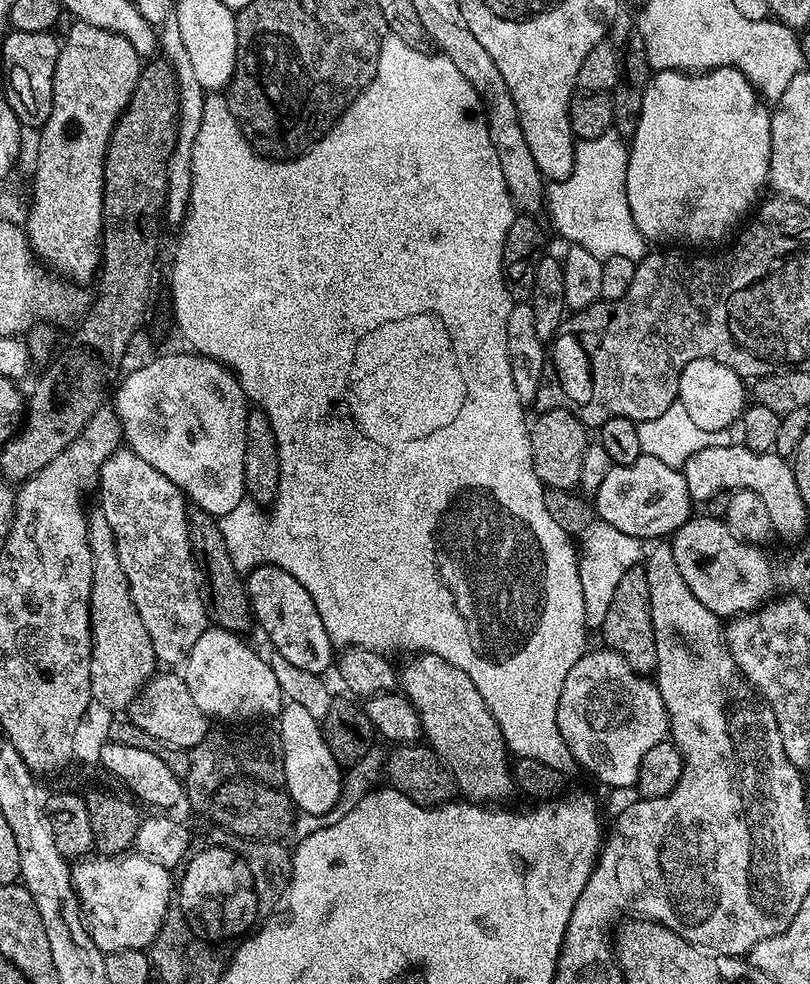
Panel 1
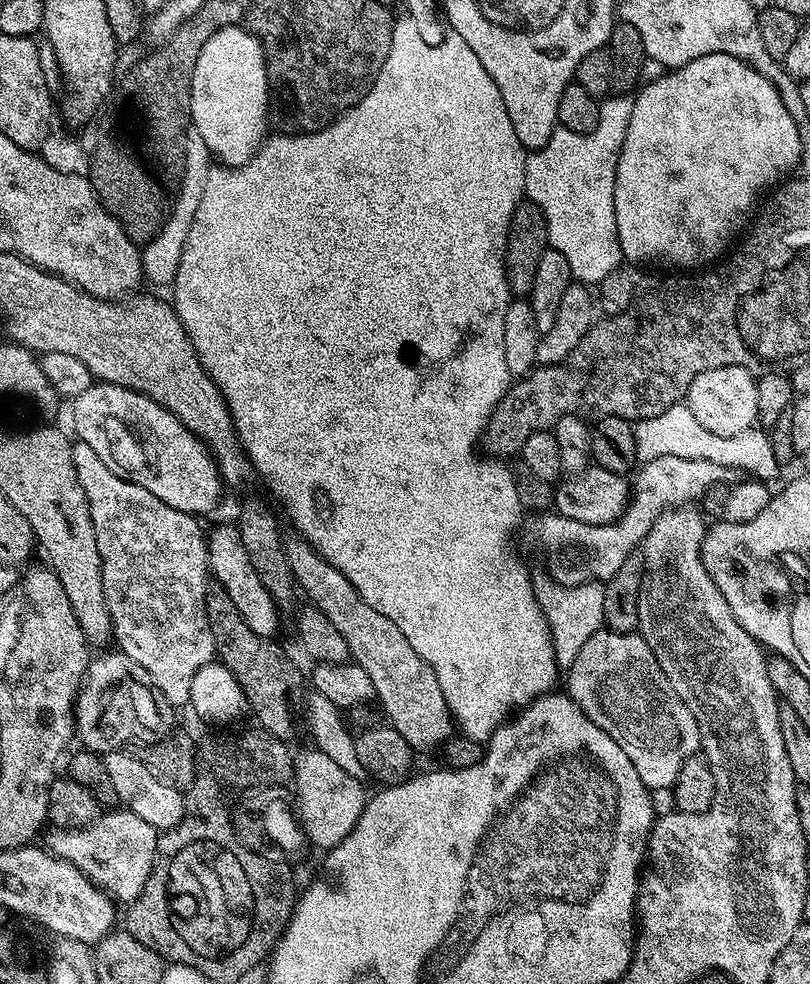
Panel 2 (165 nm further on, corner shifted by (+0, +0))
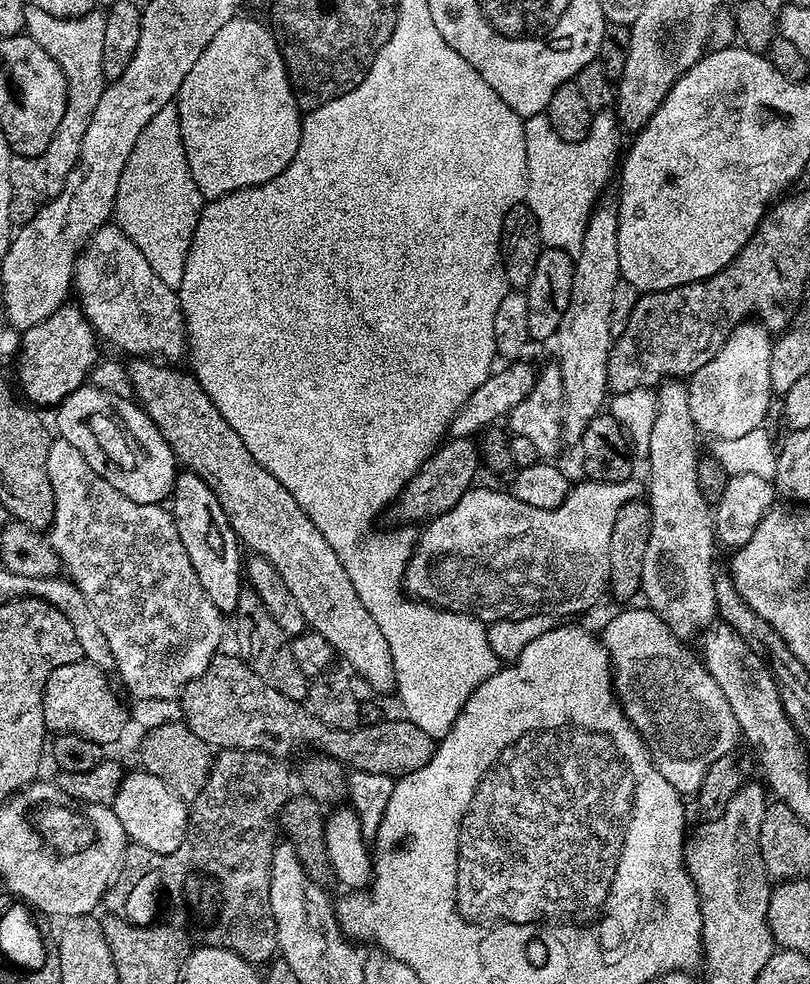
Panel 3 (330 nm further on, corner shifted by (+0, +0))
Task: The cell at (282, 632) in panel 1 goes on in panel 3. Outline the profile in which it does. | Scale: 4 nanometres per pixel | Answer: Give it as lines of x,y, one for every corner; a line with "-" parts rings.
184,470
176,477
171,499
170,511
178,526
178,538
182,538
182,546
186,546
190,566
194,566
198,582
202,582
206,598
214,602
214,606
221,614
235,613
242,591
242,545
237,540
236,532
230,526
214,490
210,490
210,486
202,482
202,478

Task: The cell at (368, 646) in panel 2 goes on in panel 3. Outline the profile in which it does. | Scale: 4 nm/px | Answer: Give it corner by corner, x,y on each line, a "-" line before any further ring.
136,358
131,363
127,365
127,369
135,399
156,423
158,430
172,447
177,461
187,471
202,478
202,482
206,482
210,490
214,490
230,526
236,532
237,540
245,549
252,548
248,550
255,555
266,557
274,566
274,570
278,570
281,582
290,590
290,594
294,594
298,607
302,610
305,625
322,638
326,638
340,660
344,659
346,663
353,664
357,674
374,691
392,692
397,687
396,670
390,646
386,642
386,634
378,630
378,622
374,622
374,618
370,618
370,610
362,606
362,598
358,598
350,578
346,578
346,570
342,562
338,562
338,554
334,554
330,542
322,538
318,526
314,526
302,506
298,506
294,494
290,494
290,490
286,490
286,486
282,486
282,482
278,482
278,478
274,478
270,470
263,468
254,458
254,454
250,454
250,450
246,450
246,442
242,442
242,438
234,434
230,422
222,418
222,414
202,390
195,375
187,371
179,372
176,366
169,366
152,358

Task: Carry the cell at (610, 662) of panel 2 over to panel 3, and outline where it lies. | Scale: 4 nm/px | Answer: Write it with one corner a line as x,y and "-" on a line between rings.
636,606
625,607
628,608
625,612
618,613
605,626
604,636
602,635
603,646
608,652
608,660
612,663
612,682
616,698
620,701
620,709
623,710
624,717
631,722
637,734
644,739
644,744
652,756
652,761
658,766
662,778
666,778
666,782
670,782
670,786
674,786
674,790
678,790
682,794
695,794
700,791
710,765
718,762
724,756
732,756
735,753
736,743
739,745
742,740
740,727
734,718
734,710
730,710
730,702
726,698
726,694
722,694
722,690
718,690
718,682
714,682
714,678
706,671
701,659
697,655
695,657
686,649
688,647
682,643
680,637
672,633
666,626
666,622
662,622
662,618
658,618
658,614
653,612
651,608
647,606
639,606
640,608
632,607

